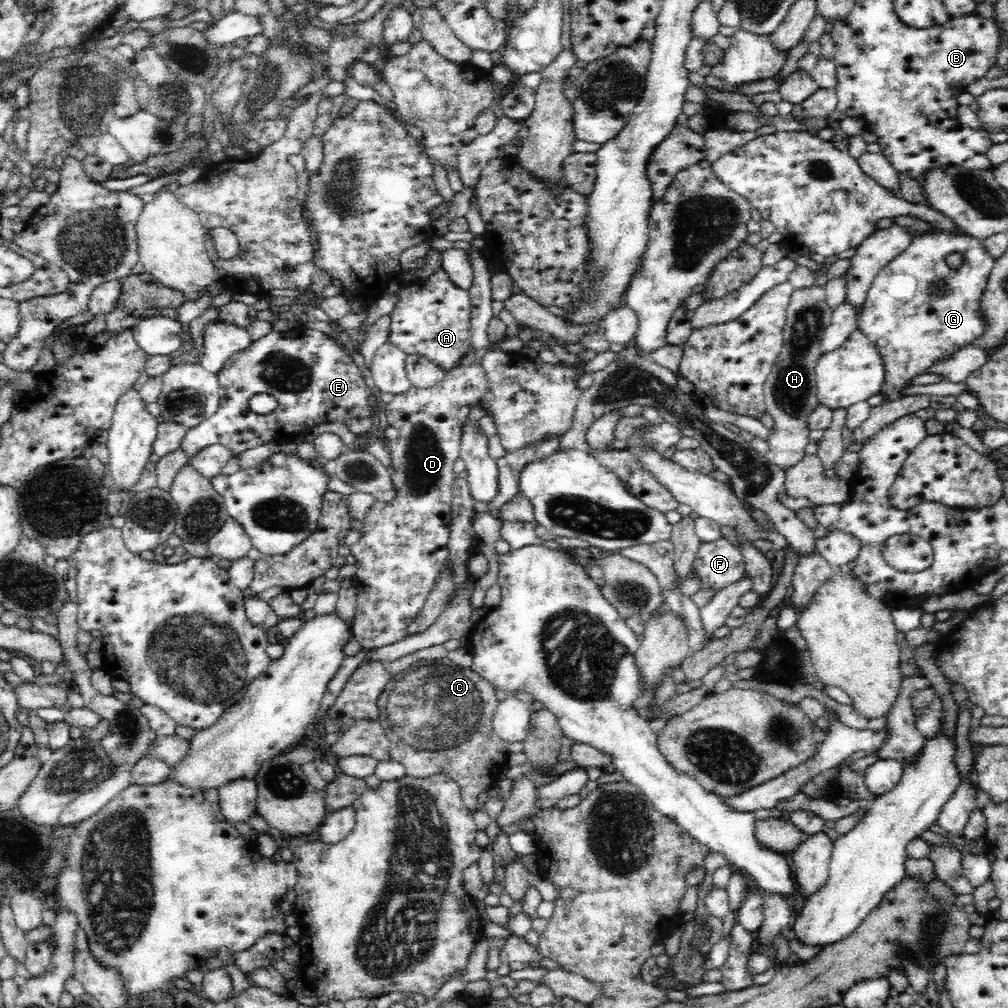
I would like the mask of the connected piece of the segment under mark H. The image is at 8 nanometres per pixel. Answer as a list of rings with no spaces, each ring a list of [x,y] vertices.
[[[825,286],[794,289],[786,310],[786,326],[783,330],[784,347],[772,372],[763,384],[768,415],[774,419],[766,442],[766,459],[786,472],[796,466],[806,454],[804,448],[810,442],[807,427],[808,415],[818,406],[815,366],[820,351],[824,329],[831,323],[833,310],[826,302]]]

